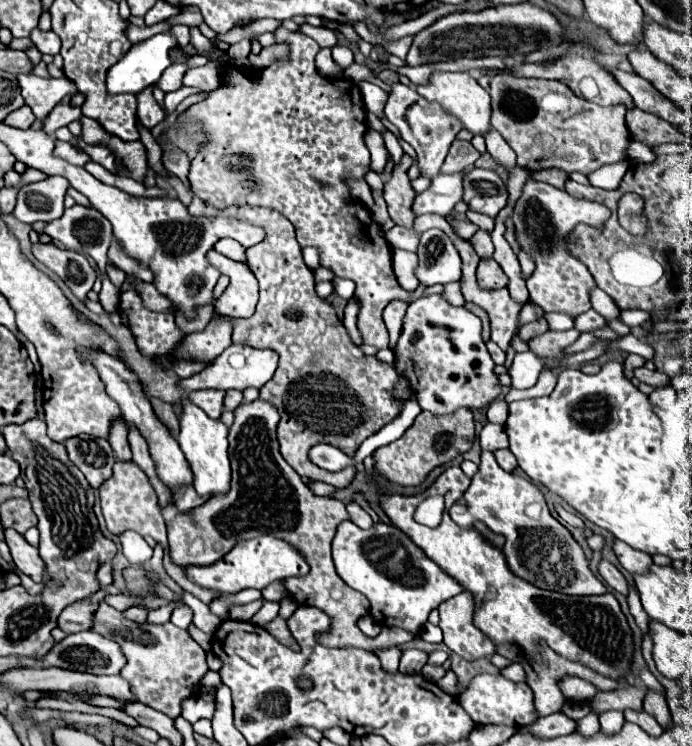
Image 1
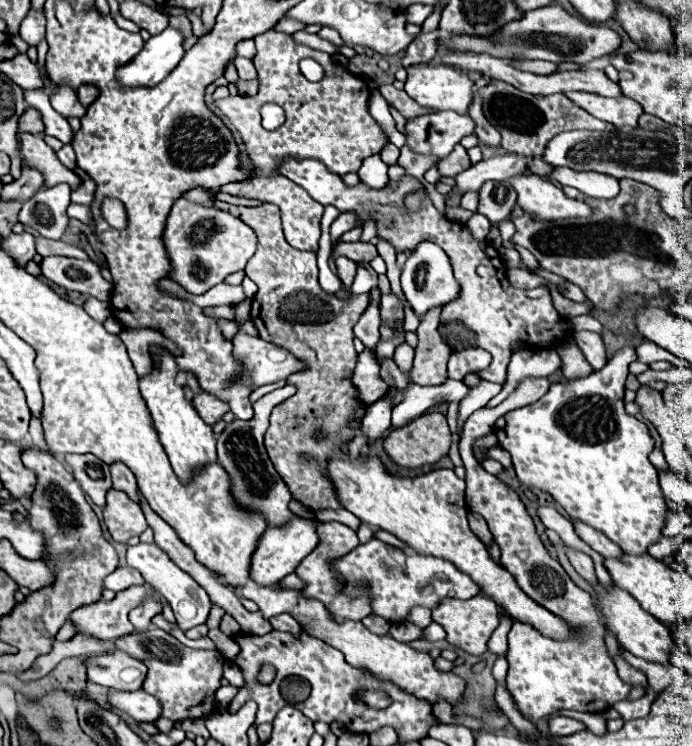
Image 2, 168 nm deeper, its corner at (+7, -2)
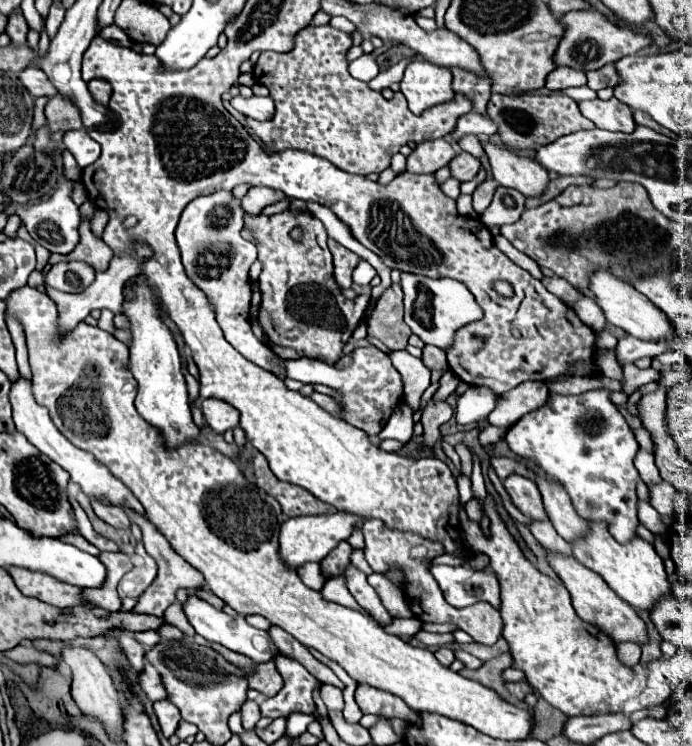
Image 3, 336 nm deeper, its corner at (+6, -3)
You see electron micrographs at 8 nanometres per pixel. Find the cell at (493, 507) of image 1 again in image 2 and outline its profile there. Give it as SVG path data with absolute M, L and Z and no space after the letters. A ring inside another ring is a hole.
M526 378L502 404L494 408L484 406L476 410L464 422L460 444L458 444L462 462L466 468L468 510L480 514L486 520L494 536L494 542L498 542L500 546L502 566L514 576L514 580L522 586L522 590L530 598L534 598L536 602L542 602L542 606L546 606L554 614L560 614L568 624L576 628L576 636L566 642L548 640L532 626L526 626L520 622L514 622L512 630L508 632L506 660L510 664L510 670L508 670L506 686L514 696L522 716L526 716L532 722L538 722L540 718L562 708L580 710L580 712L602 712L612 704L624 700L630 692L630 686L622 682L614 662L606 652L604 626L600 624L594 598L582 588L578 588L572 582L572 578L566 574L566 570L560 566L560 562L550 556L542 538L538 536L534 520L530 518L516 490L504 484L502 480L498 480L496 476L488 474L480 466L480 462L476 462L476 456L472 450L476 438L482 438L484 434L492 432L496 418L504 416L506 410L516 410L540 400L548 392L548 388L550 388L550 382L546 378Z

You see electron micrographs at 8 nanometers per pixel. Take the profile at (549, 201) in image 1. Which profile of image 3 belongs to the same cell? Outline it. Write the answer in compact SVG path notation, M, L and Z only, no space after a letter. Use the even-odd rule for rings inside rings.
M483 141L481 145L489 157L493 179L497 179L499 185L517 189L525 197L539 197L545 191L549 173L541 163L529 157L515 155L503 145L495 145L489 141Z

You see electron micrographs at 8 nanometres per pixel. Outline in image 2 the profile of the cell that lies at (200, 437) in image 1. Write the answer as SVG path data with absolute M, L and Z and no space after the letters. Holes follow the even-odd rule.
M150 346L150 352L160 356L160 362L158 362L156 368L152 368L152 372L148 376L144 376L140 380L140 392L142 392L142 398L148 404L154 426L160 434L160 442L164 442L164 450L170 458L170 464L176 472L176 476L180 478L180 482L190 484L208 464L218 460L216 434L214 434L212 426L208 426L198 416L194 406L184 398L182 386L176 384L178 368L176 368L174 358L166 350L162 350L160 346Z

